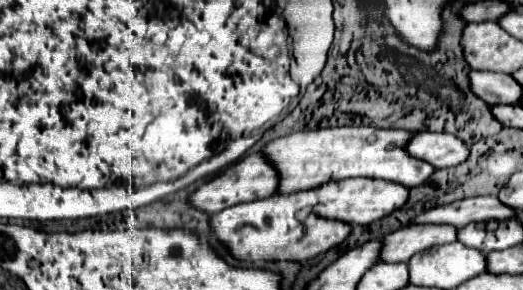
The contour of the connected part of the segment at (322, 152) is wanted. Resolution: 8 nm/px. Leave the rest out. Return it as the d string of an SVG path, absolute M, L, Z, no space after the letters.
M329 127L317 131L299 131L275 139L263 147L263 153L277 165L281 173L279 193L303 191L319 187L327 181L347 177L377 177L403 183L405 187L419 187L437 171L431 163L413 157L407 151L413 131L377 129L377 127Z

